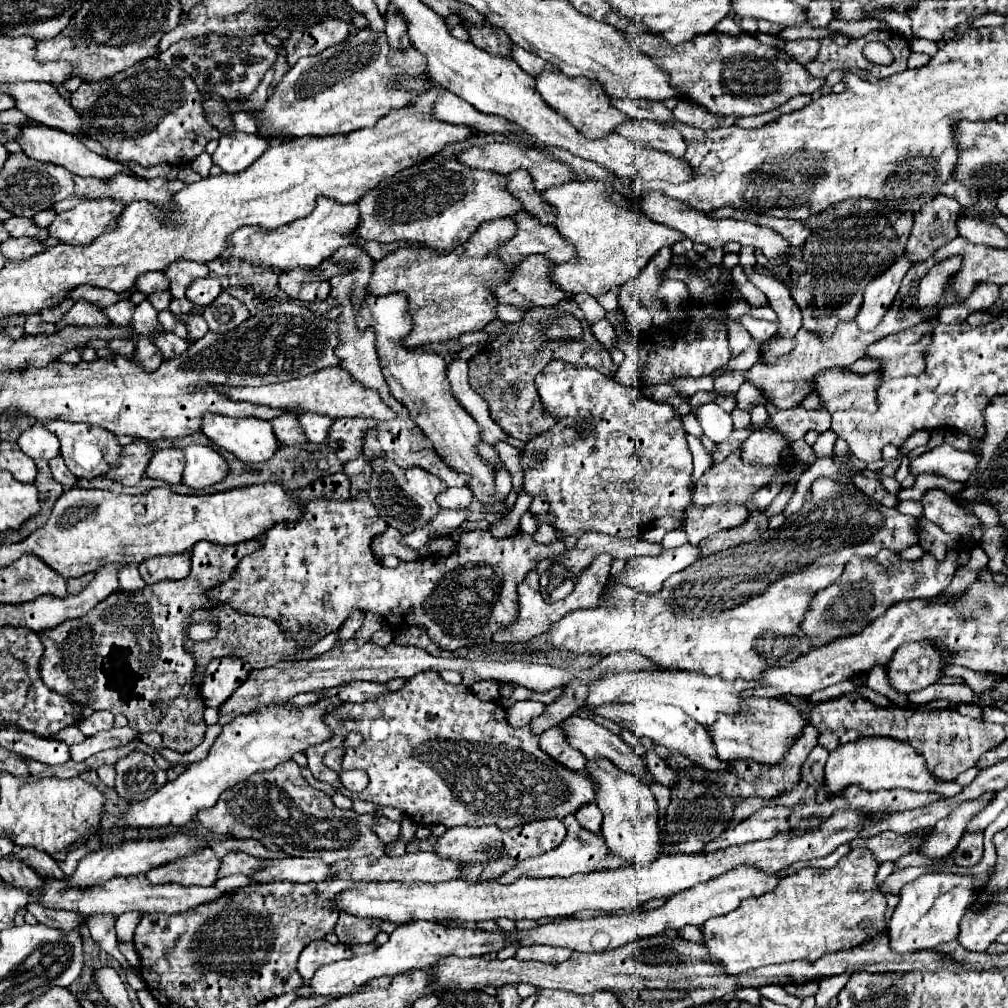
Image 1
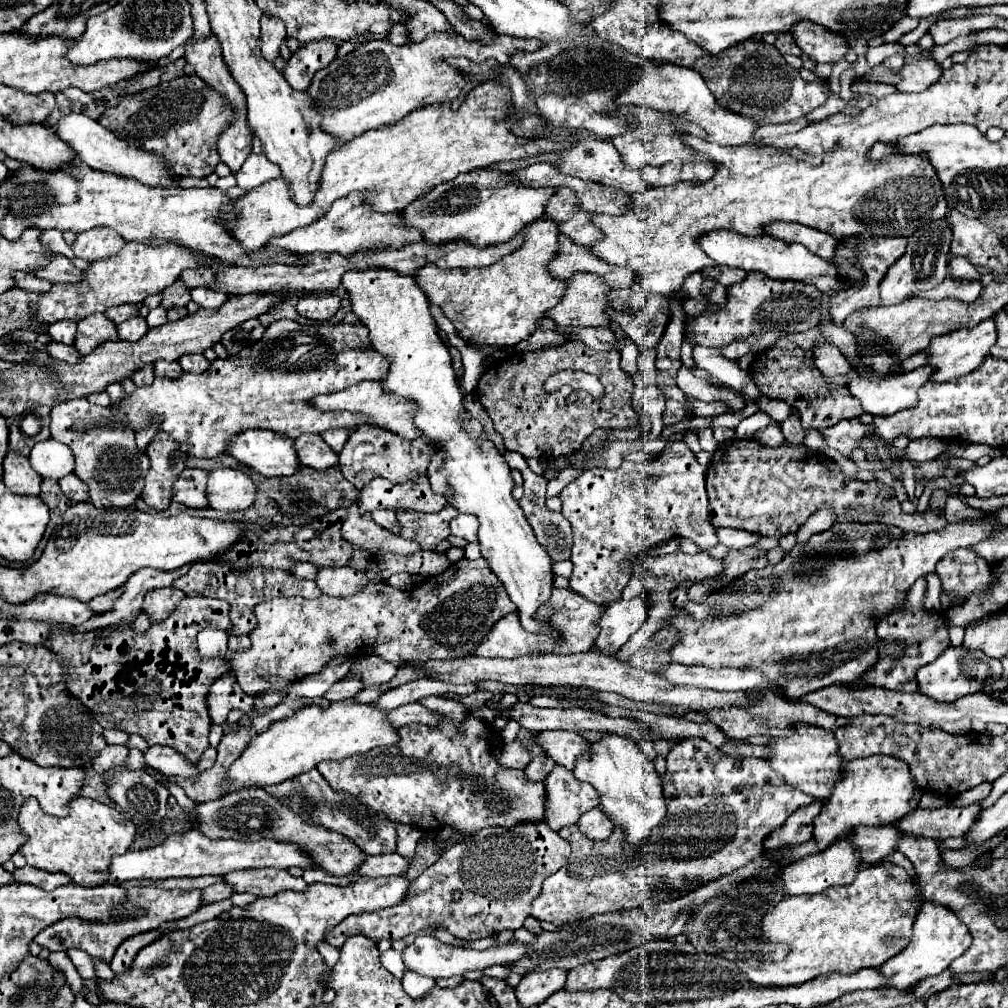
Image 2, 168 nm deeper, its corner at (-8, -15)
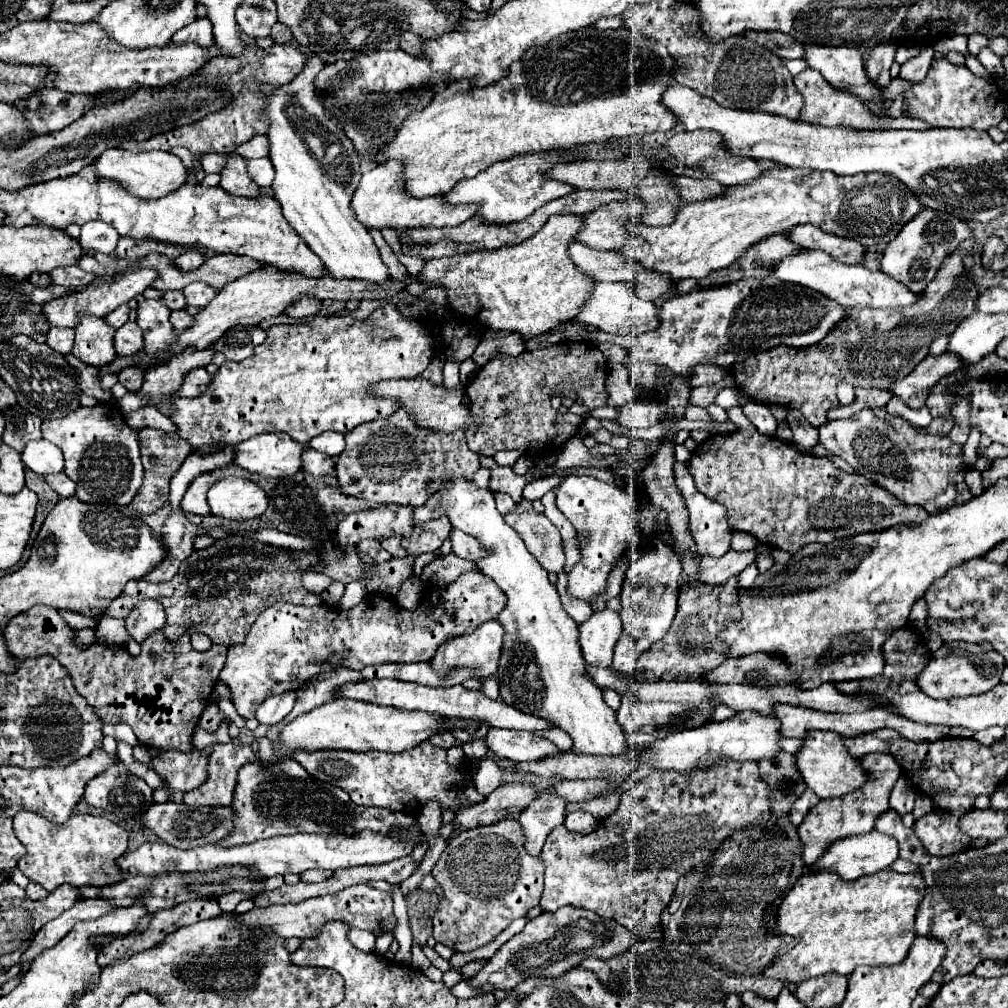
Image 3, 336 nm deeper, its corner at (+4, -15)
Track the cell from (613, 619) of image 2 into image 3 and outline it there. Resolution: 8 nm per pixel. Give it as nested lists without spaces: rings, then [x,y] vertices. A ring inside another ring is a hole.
[[[605,609],[593,613],[589,621],[579,625],[579,641],[581,651],[585,651],[585,661],[595,667],[609,667],[613,659],[613,647],[621,637],[623,623],[621,615]]]

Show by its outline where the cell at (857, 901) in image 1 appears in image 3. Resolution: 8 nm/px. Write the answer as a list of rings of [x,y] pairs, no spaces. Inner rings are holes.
[[[893,869],[879,871],[875,875],[863,875],[853,881],[843,881],[837,873],[831,871],[811,871],[805,873],[795,887],[789,891],[785,901],[779,907],[779,931],[799,937],[799,943],[785,955],[775,959],[775,967],[769,967],[763,975],[787,983],[797,983],[801,979],[811,979],[837,971],[839,975],[851,975],[857,965],[897,965],[909,953],[913,943],[913,925],[915,913],[925,895],[925,879],[919,873],[897,873]]]

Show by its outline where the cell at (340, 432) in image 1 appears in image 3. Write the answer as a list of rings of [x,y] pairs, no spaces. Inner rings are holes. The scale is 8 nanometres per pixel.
[[[399,409],[393,413],[389,419],[377,419],[363,423],[361,427],[355,427],[353,431],[345,433],[347,447],[345,451],[337,457],[335,473],[339,479],[341,489],[347,495],[361,497],[369,503],[381,503],[381,505],[423,505],[433,491],[441,491],[449,481],[457,479],[457,475],[465,475],[467,479],[481,467],[479,455],[473,453],[467,443],[465,443],[465,433],[455,431],[455,433],[445,433],[445,431],[421,431],[413,419],[409,419],[409,411]]]

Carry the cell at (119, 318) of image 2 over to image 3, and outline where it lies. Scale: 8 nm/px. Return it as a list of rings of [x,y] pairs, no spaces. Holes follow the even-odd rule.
[[[121,305],[119,309],[115,309],[113,313],[109,313],[109,315],[105,317],[105,321],[107,321],[111,327],[123,327],[123,325],[127,323],[127,319],[129,319],[129,307],[127,307],[127,305]]]

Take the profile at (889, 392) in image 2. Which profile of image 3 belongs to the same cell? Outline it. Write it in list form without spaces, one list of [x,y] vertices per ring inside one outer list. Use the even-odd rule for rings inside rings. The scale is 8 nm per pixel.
[[[949,351],[937,357],[929,355],[915,367],[911,375],[895,381],[889,387],[889,391],[893,395],[899,395],[907,407],[921,409],[929,395],[929,387],[933,387],[937,379],[943,379],[945,375],[953,375],[953,371],[963,371],[963,369],[965,367],[961,367],[957,355],[949,355]]]

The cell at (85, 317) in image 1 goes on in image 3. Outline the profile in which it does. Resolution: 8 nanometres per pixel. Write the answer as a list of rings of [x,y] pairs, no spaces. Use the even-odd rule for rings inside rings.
[[[87,315],[75,327],[75,345],[71,353],[85,365],[103,367],[109,359],[117,357],[113,347],[115,331],[117,329],[109,327],[101,317]]]

